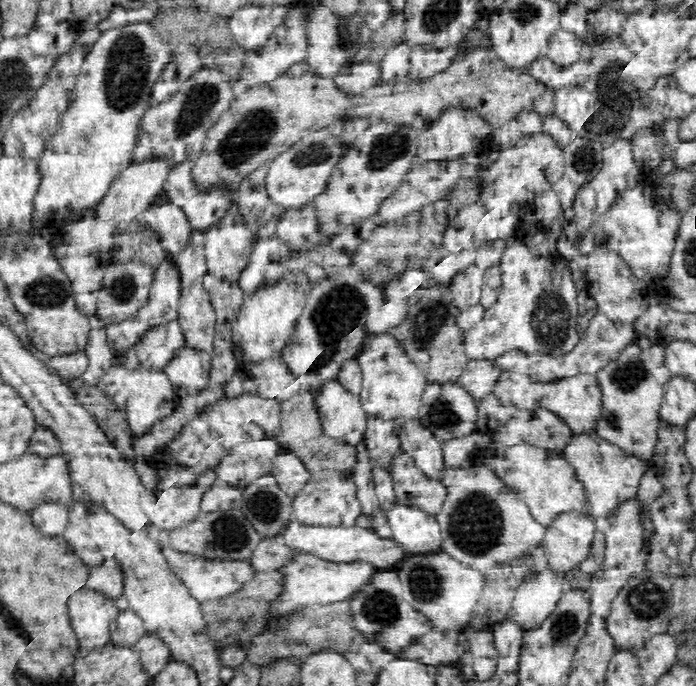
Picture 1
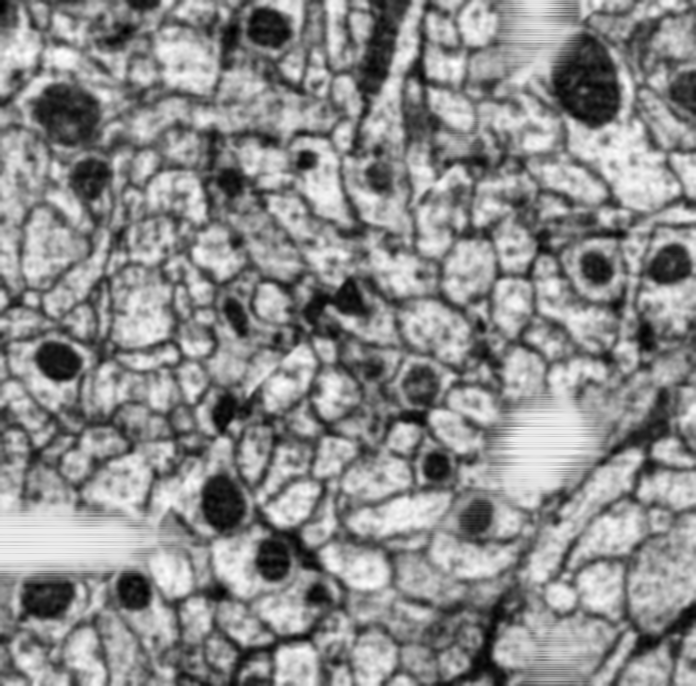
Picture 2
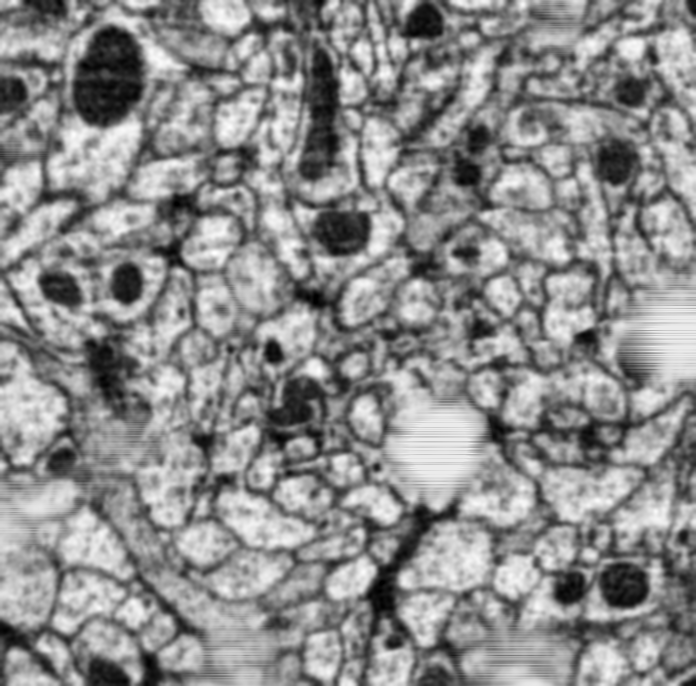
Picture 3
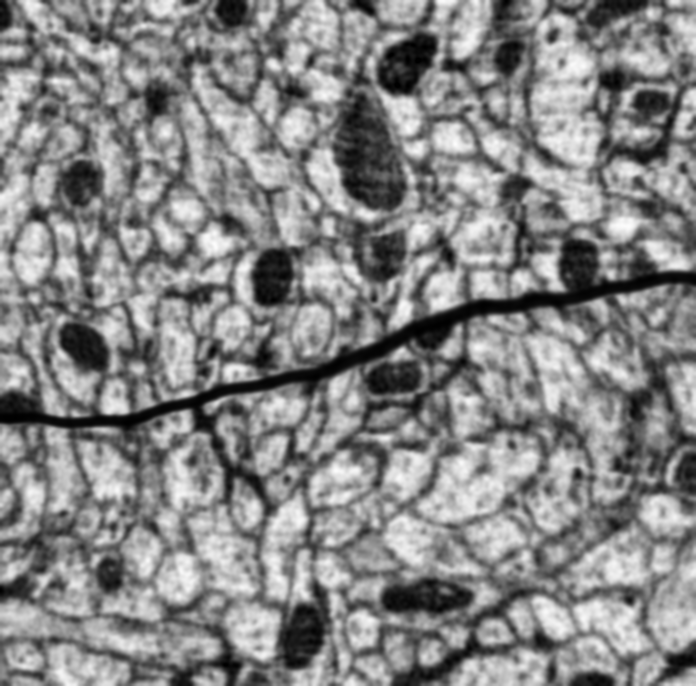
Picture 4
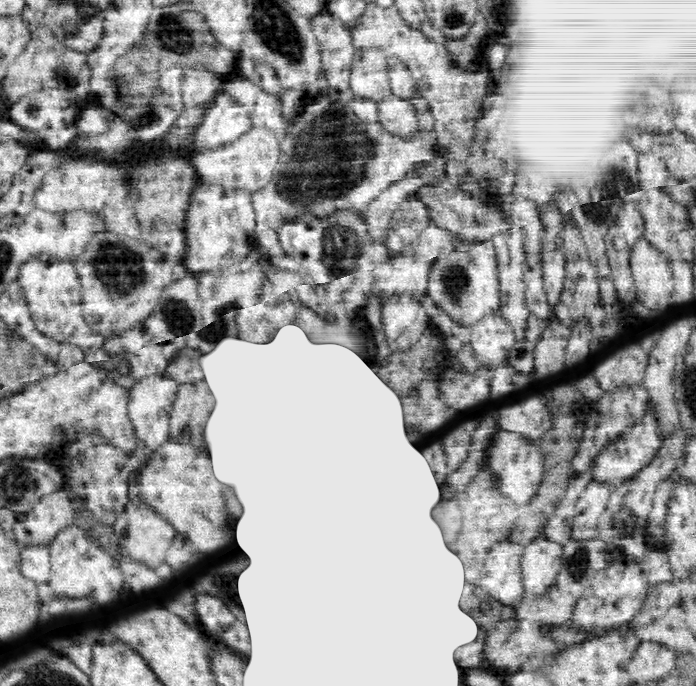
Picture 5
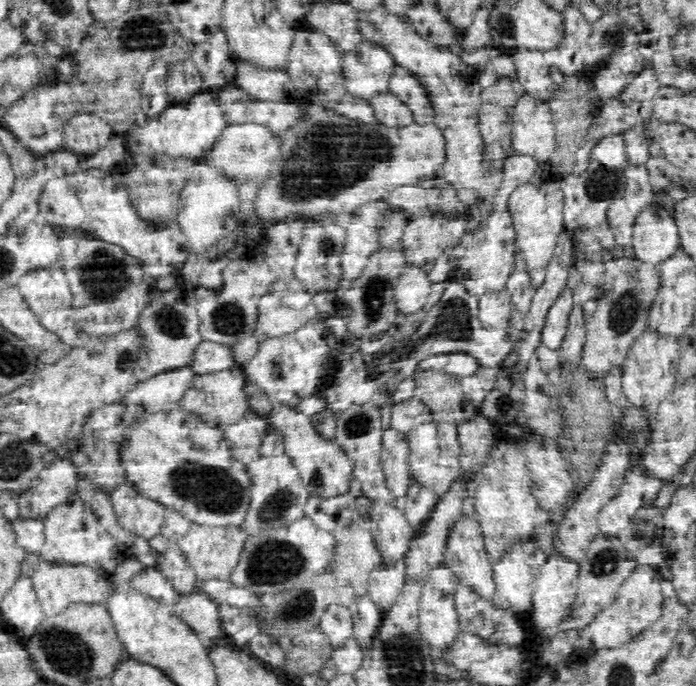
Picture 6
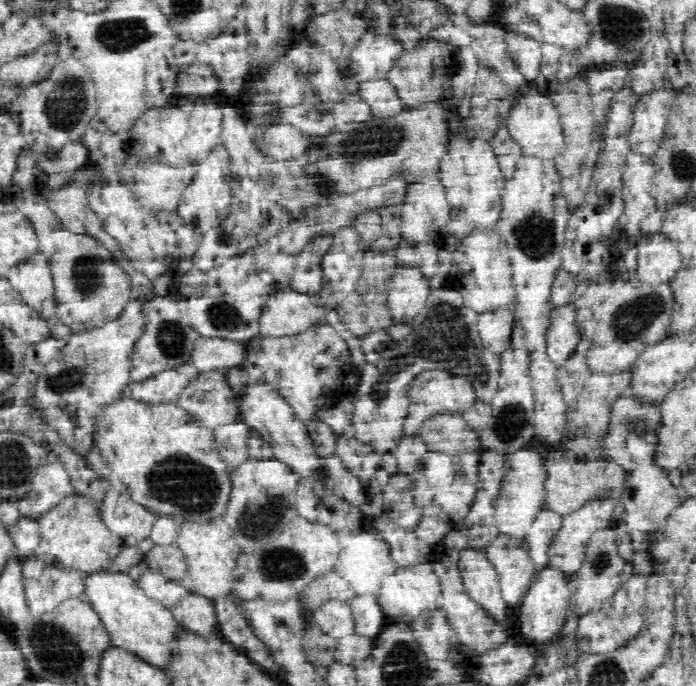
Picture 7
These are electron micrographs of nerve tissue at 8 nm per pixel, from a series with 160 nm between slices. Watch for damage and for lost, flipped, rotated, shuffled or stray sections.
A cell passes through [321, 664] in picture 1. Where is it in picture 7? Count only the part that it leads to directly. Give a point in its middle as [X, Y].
[335, 620]

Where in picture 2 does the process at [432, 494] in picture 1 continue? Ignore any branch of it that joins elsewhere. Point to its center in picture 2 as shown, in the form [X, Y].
[293, 458]

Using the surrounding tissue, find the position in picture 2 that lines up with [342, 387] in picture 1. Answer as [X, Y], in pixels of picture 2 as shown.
[341, 354]

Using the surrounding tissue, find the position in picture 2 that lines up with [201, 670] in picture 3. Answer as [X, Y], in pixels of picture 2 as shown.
[496, 649]

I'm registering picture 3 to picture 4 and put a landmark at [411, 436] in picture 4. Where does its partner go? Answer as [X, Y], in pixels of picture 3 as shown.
[285, 467]

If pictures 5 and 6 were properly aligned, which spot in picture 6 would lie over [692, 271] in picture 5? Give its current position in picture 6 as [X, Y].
[691, 227]

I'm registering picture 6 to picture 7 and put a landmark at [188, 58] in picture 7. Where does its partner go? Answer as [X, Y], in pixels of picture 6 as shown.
[178, 58]

